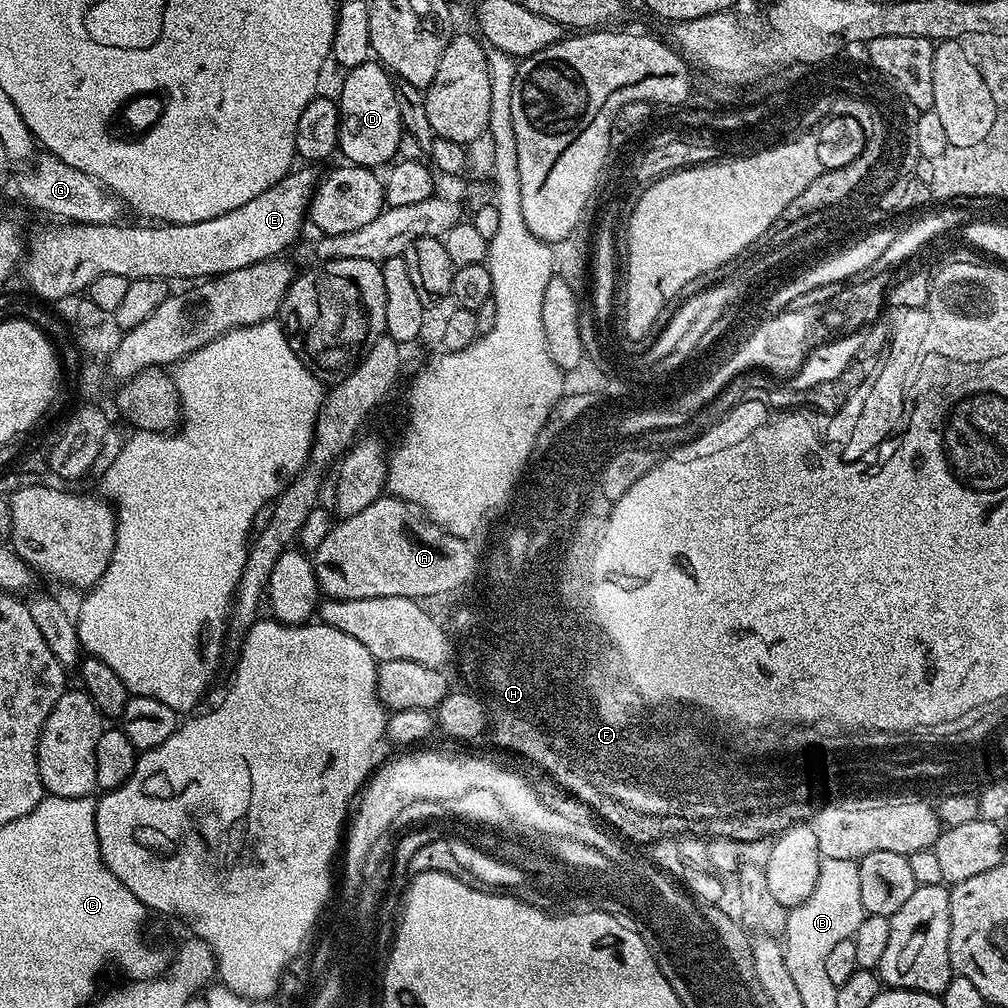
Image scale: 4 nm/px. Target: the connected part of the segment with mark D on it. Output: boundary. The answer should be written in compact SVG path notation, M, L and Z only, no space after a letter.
M368 59L365 64L359 64L347 69L344 85L340 88L338 103L340 105L340 147L339 155L345 156L347 163L362 168L379 169L379 164L387 165L397 159L400 136L406 132L400 120L398 105L395 98L395 83L387 68L375 59Z

